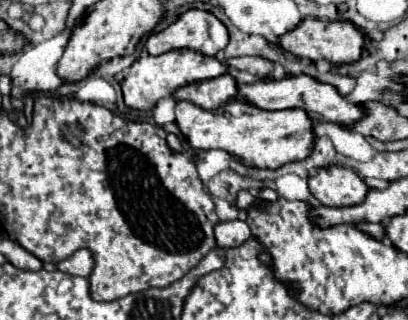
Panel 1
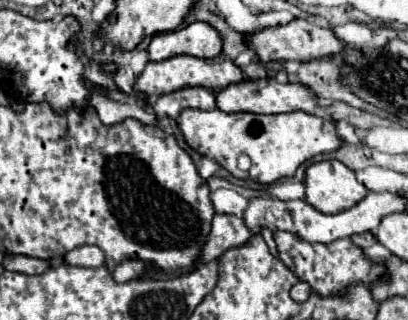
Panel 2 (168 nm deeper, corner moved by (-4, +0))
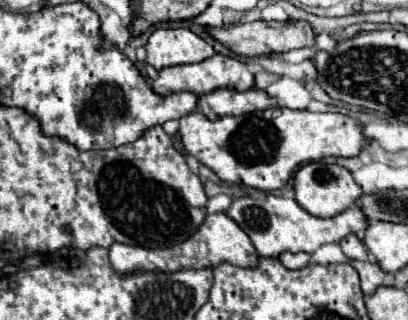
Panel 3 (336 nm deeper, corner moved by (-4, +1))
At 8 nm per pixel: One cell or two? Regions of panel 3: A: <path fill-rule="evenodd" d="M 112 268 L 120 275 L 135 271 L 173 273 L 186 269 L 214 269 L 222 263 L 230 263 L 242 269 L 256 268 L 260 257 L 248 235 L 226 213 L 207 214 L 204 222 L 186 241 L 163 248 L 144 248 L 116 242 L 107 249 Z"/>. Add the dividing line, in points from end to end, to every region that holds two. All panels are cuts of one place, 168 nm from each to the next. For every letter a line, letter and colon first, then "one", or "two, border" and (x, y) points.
A: one

